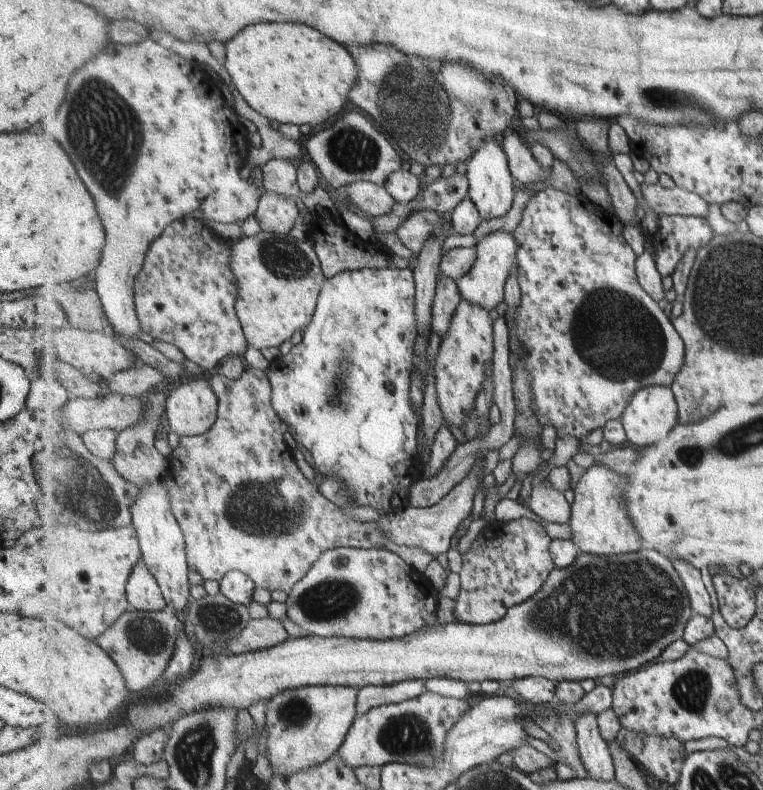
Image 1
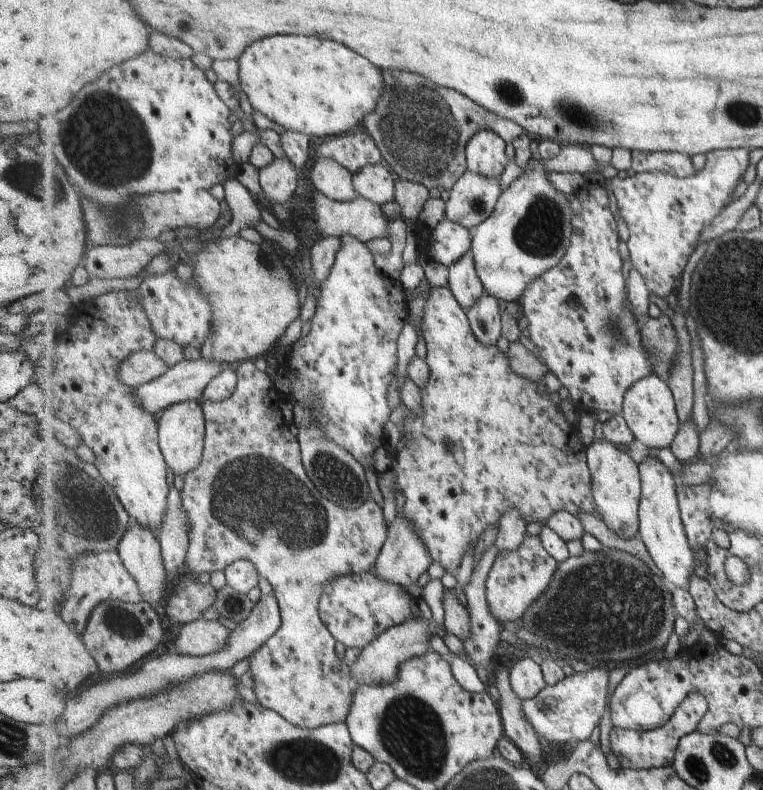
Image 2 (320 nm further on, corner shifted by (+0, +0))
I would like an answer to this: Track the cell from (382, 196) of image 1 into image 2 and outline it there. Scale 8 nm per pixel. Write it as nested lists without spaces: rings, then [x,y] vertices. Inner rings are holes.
[[[317,158],[310,169],[310,179],[315,188],[336,201],[347,202],[359,197],[353,177],[352,172],[334,158]]]

